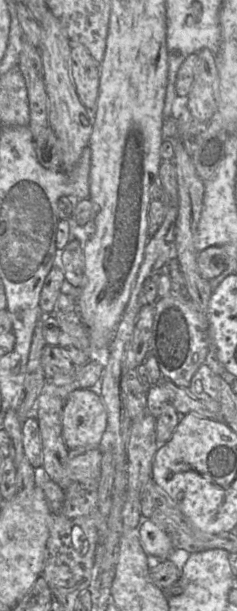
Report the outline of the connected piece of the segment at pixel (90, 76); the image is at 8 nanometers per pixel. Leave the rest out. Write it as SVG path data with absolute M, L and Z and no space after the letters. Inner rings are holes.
M70 42L71 77L80 101L87 109L96 108L99 95L100 64L92 57L87 48Z

